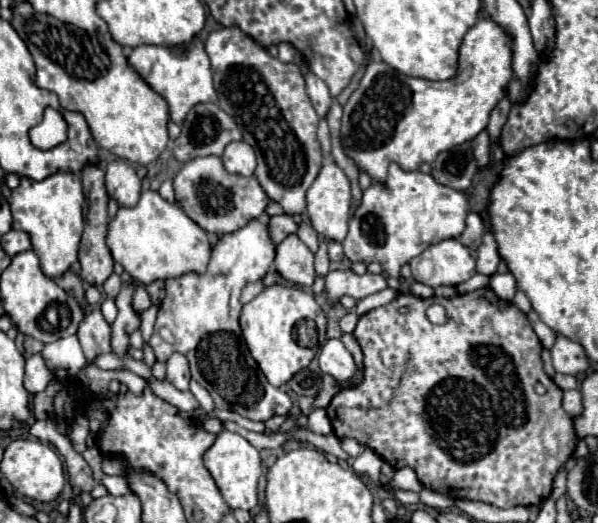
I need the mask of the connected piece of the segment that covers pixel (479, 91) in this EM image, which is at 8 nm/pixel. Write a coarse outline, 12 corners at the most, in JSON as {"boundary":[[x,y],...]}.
{"boundary":[[489,18],[455,78],[371,60],[343,104],[341,148],[373,182],[473,140],[511,80]]}

